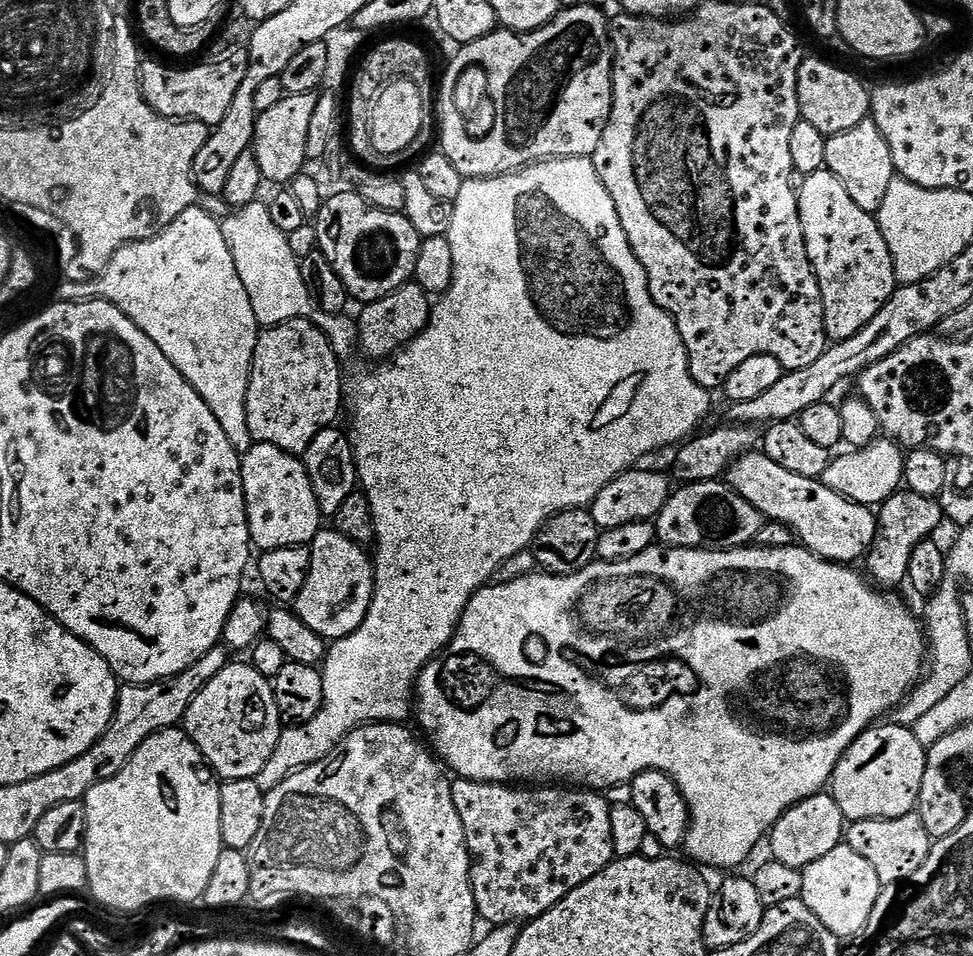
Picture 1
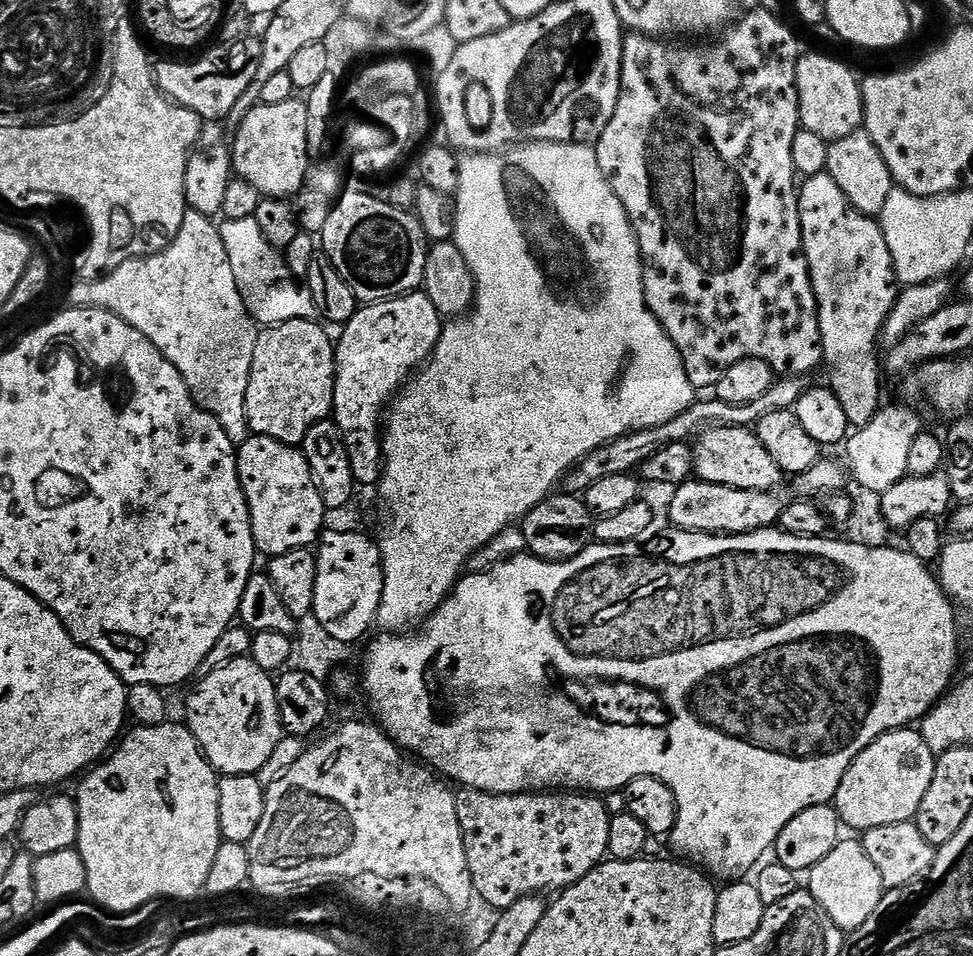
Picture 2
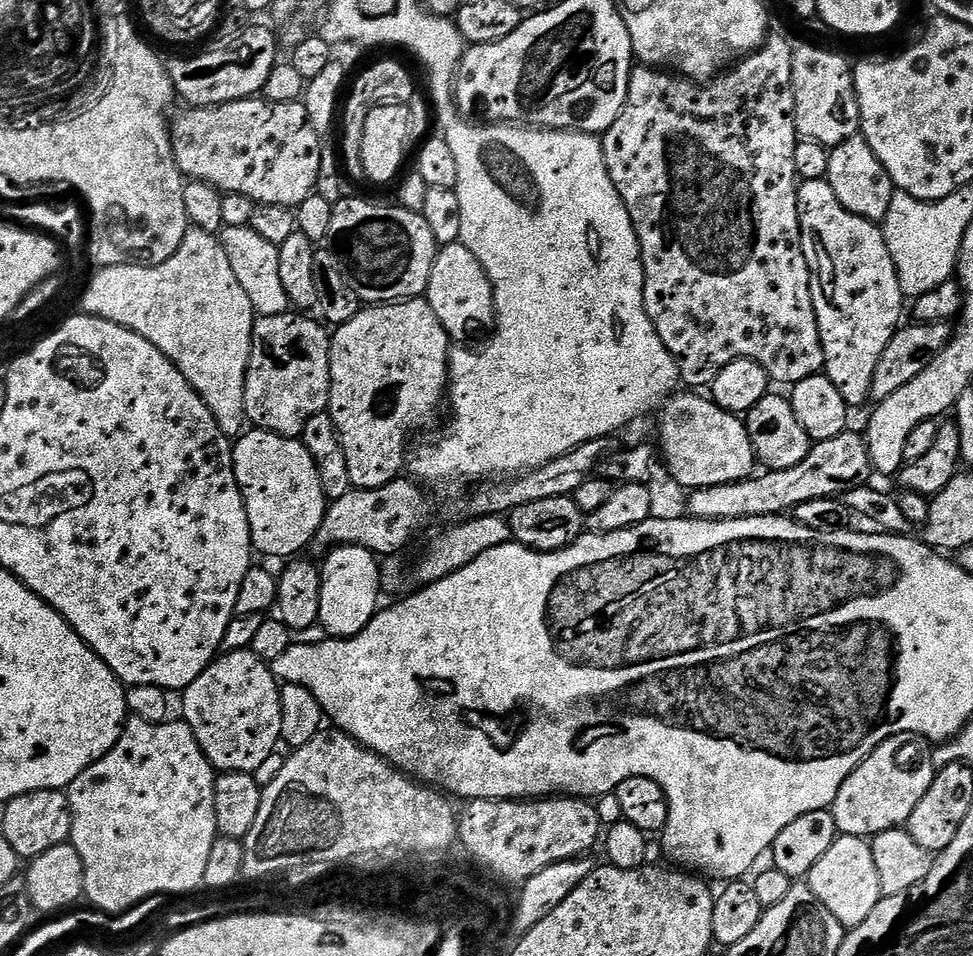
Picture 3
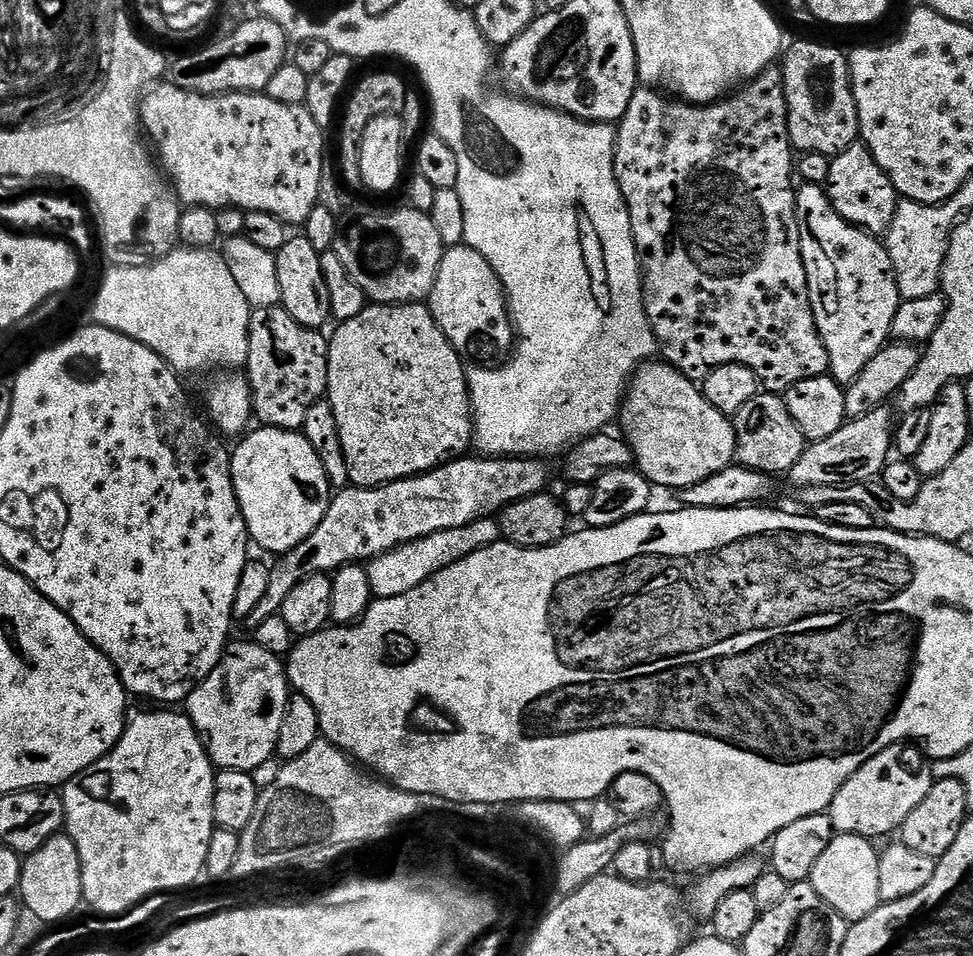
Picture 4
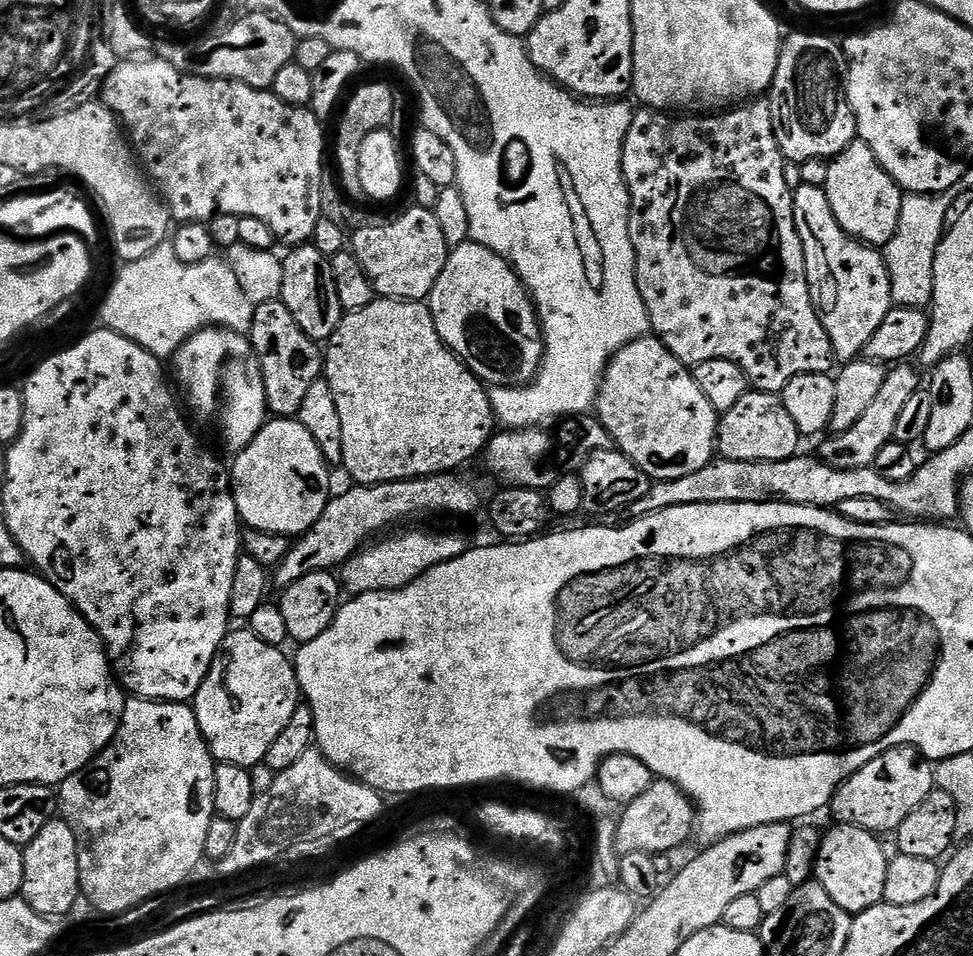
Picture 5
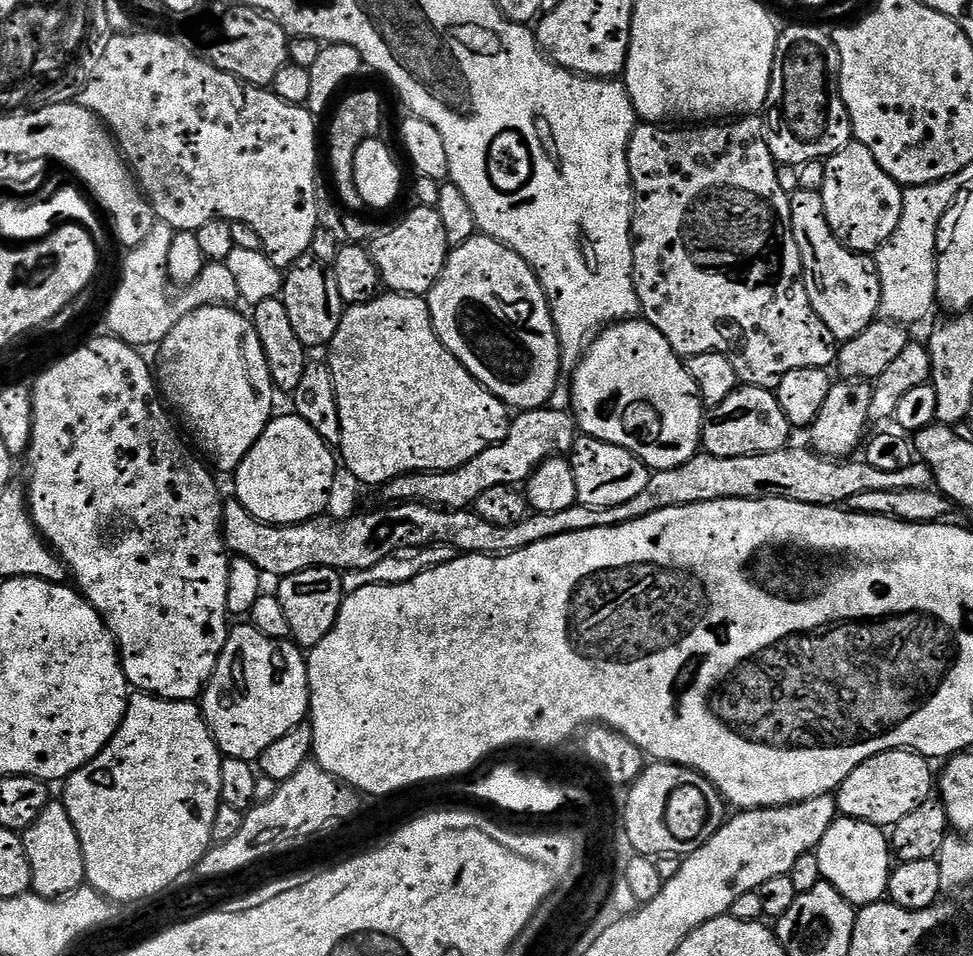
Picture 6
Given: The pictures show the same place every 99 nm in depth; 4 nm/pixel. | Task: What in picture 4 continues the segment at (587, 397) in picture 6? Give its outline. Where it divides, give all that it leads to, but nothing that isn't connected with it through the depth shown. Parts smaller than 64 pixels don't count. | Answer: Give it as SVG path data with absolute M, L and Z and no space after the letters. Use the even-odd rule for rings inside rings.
M645 362L636 370L620 405L618 424L624 427L623 439L632 448L632 455L641 472L657 489L683 490L733 467L736 460L736 430L733 421L719 412L705 398L693 381L687 380L667 362Z

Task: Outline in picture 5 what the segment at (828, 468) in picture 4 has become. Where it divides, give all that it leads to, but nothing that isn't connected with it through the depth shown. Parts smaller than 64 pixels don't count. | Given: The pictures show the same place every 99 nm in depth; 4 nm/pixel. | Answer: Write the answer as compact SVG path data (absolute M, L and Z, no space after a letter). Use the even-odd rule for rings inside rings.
M901 362L889 367L886 371L886 382L882 382L878 398L870 402L866 414L862 414L862 418L858 418L858 422L854 422L850 430L829 435L829 440L821 446L820 452L818 451L819 459L834 470L862 470L873 467L879 451L894 440L894 426L898 426L898 418L902 415L906 402L915 392L921 391L922 376L920 380L919 374L911 368L912 366L911 363Z

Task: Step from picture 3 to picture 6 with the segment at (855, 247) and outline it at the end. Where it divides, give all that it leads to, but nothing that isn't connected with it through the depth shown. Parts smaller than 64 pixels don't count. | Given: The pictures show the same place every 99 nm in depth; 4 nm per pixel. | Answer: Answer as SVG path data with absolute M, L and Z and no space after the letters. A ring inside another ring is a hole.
M799 189L788 197L790 202L790 226L794 242L798 242L798 254L802 258L804 285L810 298L810 306L826 322L826 330L834 334L837 342L843 342L862 334L866 326L877 319L880 310L882 286L878 278L876 261L871 255L851 252L830 230L826 222L826 210L819 192Z

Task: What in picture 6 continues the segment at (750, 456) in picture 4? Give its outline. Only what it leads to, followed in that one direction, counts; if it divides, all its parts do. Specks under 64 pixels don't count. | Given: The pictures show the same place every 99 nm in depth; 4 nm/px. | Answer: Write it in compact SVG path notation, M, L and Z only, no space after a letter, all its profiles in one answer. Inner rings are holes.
M745 384L734 390L726 402L714 406L704 417L704 435L702 448L705 453L714 458L742 458L743 456L757 456L758 454L770 454L774 450L782 450L789 447L788 440L794 435L792 423L782 414L782 406L778 406L778 398L775 391L770 388L759 388Z

